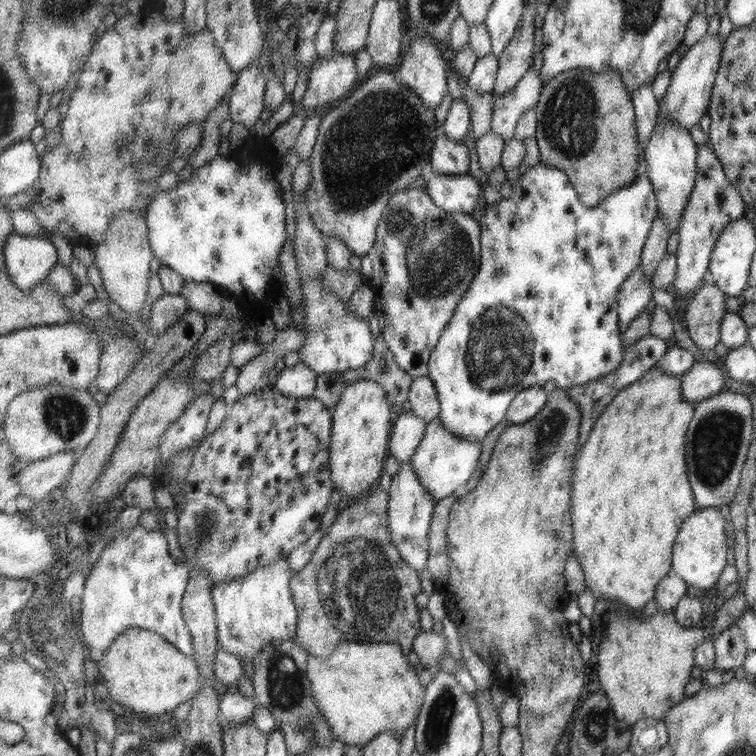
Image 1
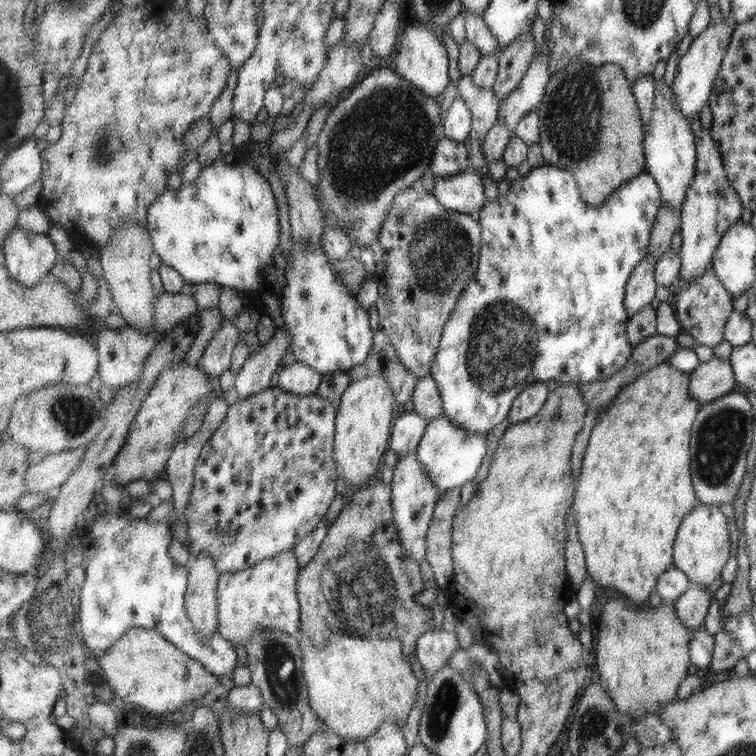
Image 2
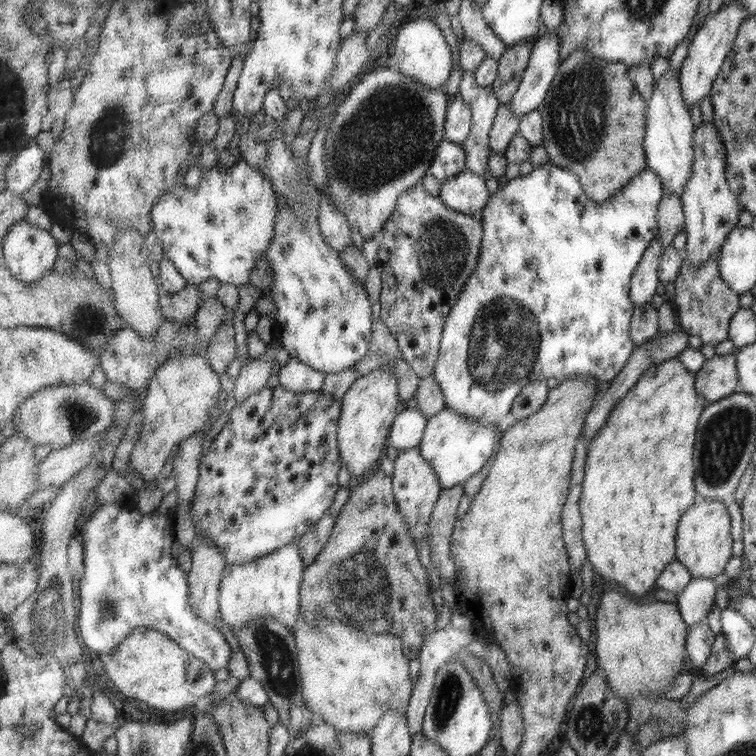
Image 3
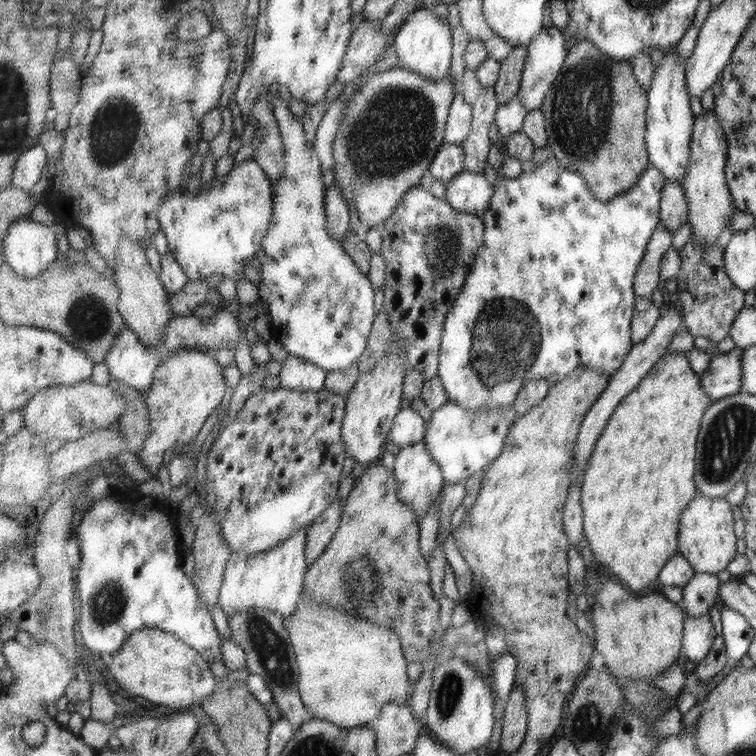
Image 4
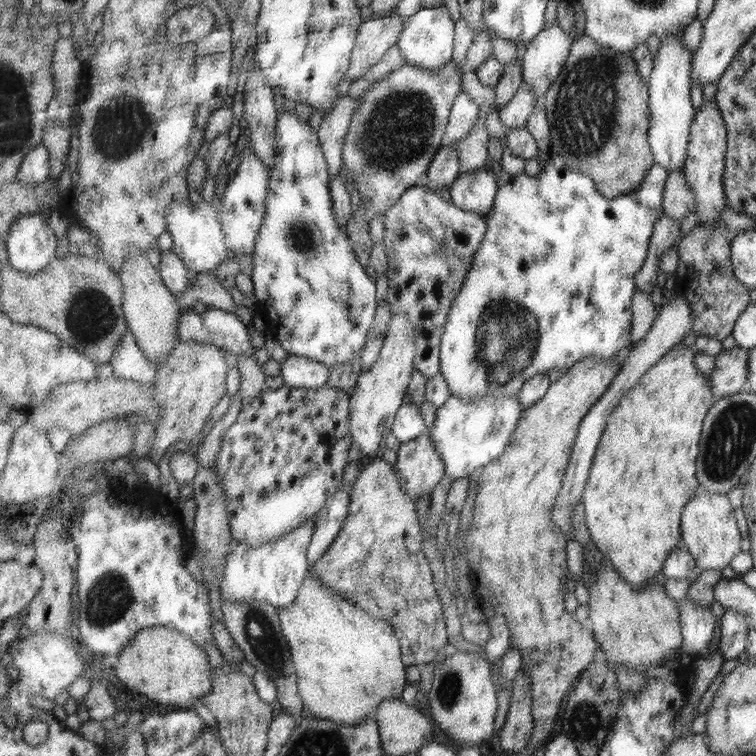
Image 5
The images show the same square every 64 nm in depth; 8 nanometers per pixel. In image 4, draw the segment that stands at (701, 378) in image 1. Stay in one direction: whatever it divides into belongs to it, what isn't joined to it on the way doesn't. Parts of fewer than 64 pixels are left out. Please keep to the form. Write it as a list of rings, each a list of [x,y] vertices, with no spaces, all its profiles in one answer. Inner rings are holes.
[[[735,346],[729,352],[713,355],[709,368],[700,375],[703,391],[713,401],[742,393],[744,348]]]

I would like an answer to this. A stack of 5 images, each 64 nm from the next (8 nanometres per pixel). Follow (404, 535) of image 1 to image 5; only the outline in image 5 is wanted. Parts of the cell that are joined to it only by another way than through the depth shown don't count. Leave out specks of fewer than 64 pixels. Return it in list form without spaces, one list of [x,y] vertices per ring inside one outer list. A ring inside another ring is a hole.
[[[429,430],[411,442],[401,443],[394,467],[406,493],[414,499],[424,492],[431,494],[446,474],[445,463]]]

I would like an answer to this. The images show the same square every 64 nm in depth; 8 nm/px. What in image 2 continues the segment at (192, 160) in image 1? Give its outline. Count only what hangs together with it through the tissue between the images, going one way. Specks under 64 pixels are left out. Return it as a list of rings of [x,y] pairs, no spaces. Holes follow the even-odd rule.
[[[233,68],[227,88],[214,104],[214,108],[209,116],[209,120],[213,127],[211,138],[197,149],[196,154],[196,160],[199,161],[203,167],[214,163],[215,159],[221,154],[222,142],[220,141],[218,130],[224,122],[227,122],[234,116],[233,99],[235,96],[235,89],[238,85],[238,78],[239,68]]]

